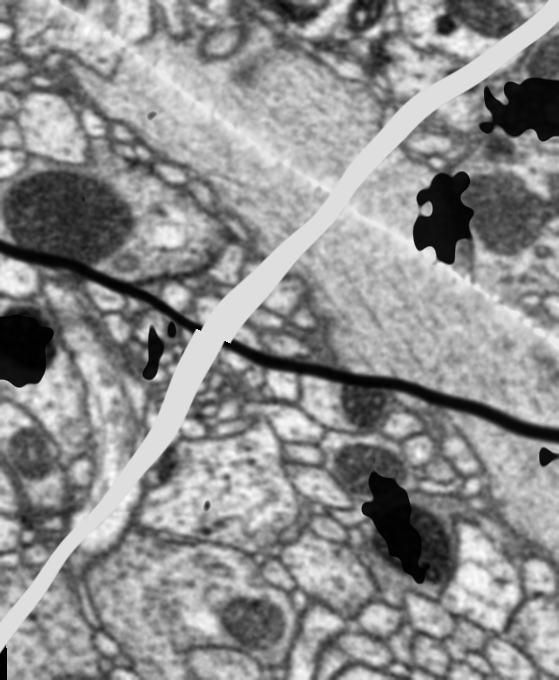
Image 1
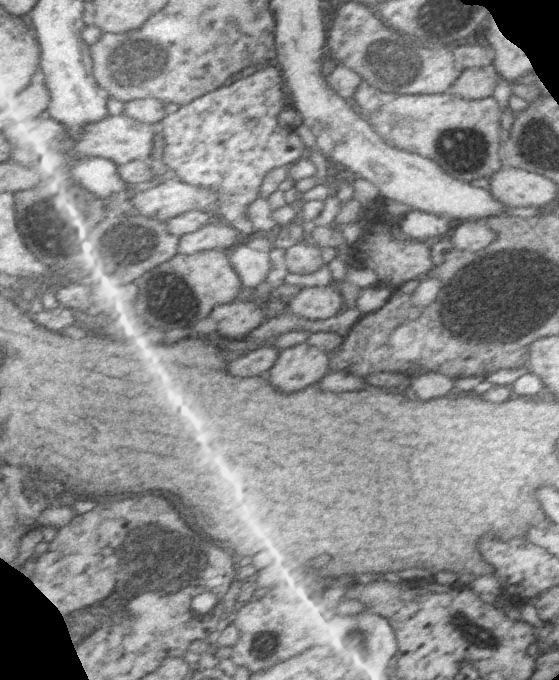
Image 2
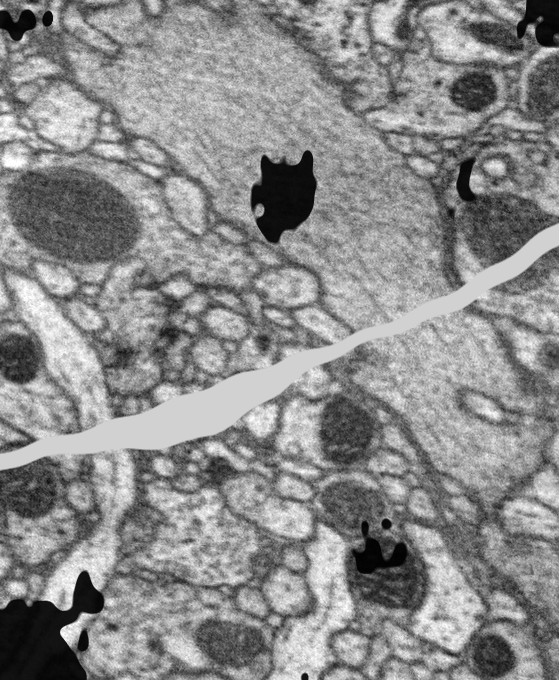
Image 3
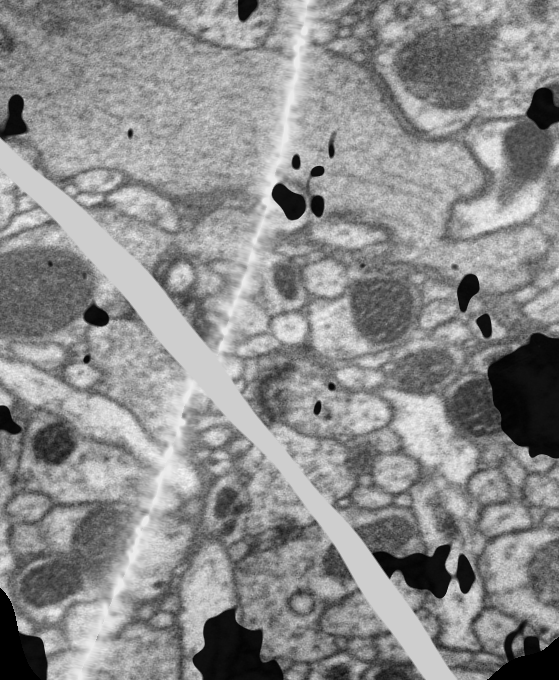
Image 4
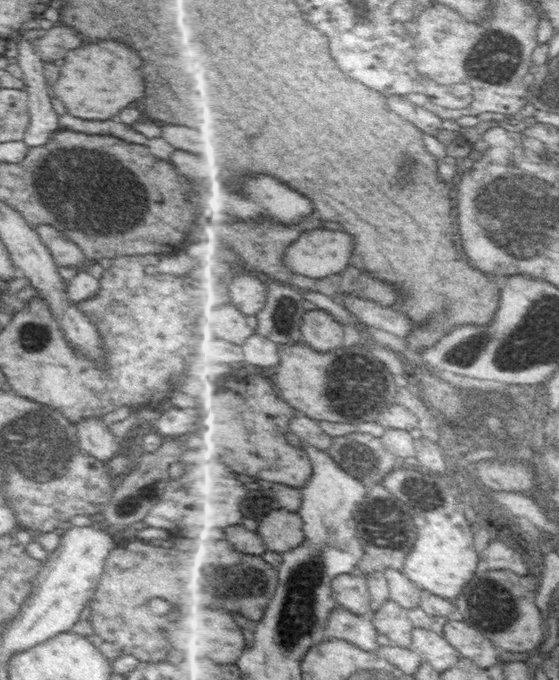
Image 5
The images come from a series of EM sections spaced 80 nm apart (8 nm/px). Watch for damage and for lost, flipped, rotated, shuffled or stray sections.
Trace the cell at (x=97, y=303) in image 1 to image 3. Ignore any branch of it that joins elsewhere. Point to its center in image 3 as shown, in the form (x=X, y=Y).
(x=89, y=319)

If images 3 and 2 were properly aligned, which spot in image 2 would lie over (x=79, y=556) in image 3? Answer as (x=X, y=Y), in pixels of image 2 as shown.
(x=311, y=41)

